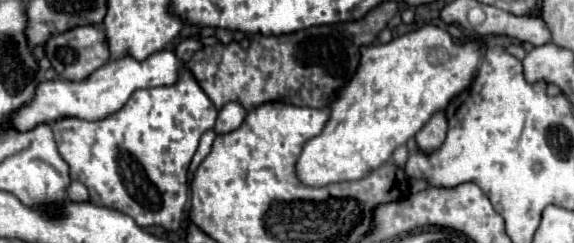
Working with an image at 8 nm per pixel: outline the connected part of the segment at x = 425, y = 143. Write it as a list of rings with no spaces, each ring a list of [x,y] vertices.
[[[436,114],[418,134],[416,134],[416,142],[420,146],[420,150],[424,154],[432,154],[434,150],[438,150],[442,146],[446,138],[446,118],[444,114]]]

